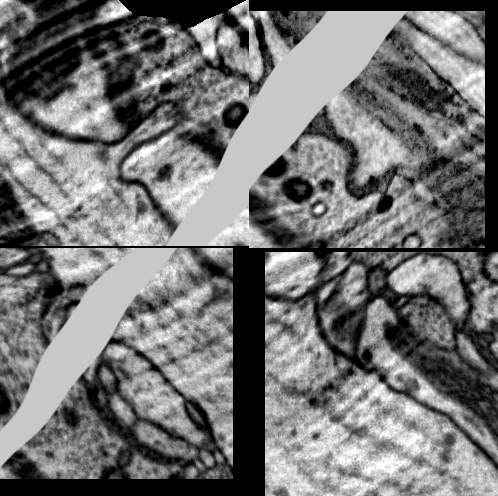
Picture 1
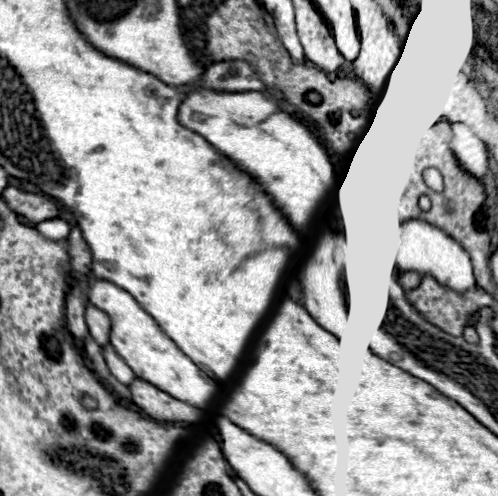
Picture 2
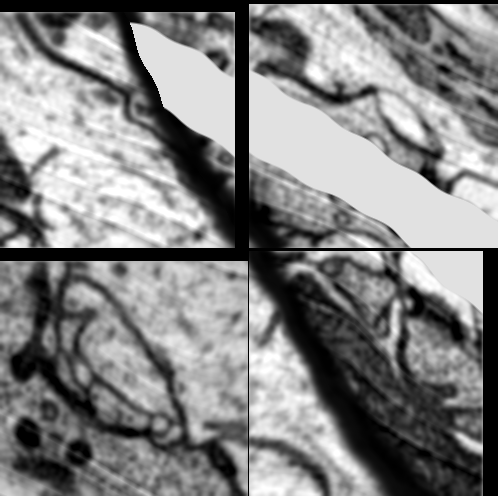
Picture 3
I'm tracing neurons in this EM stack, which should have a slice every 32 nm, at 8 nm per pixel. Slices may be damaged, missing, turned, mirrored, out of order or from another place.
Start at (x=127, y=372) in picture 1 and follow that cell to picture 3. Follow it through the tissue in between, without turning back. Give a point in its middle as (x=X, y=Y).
(x=117, y=357)

